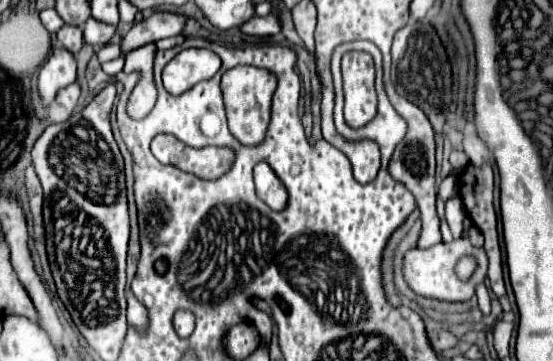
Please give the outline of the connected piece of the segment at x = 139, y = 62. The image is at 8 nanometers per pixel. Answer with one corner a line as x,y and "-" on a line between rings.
145,44
143,48
137,48
125,56
125,73
132,73
133,70
146,72
147,82
153,78
153,60
155,60
155,44

